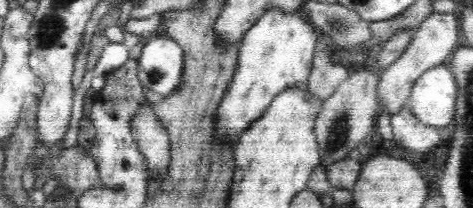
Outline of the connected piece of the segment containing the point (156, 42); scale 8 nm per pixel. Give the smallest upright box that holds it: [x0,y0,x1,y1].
[138,36,183,97]

